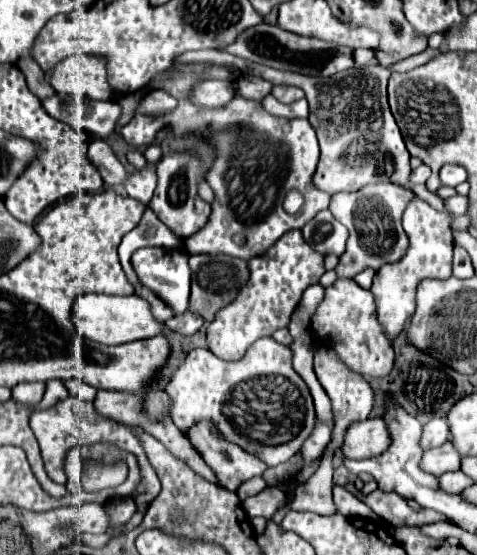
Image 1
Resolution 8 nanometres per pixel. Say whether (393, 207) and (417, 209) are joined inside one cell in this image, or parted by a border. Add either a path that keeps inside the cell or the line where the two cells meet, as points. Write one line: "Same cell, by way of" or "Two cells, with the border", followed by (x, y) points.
Two cells, with the border (376, 271), (384, 266), (384, 264), (399, 262), (406, 255), (409, 248), (409, 238), (403, 227), (403, 213), (410, 200), (413, 200), (415, 197)

